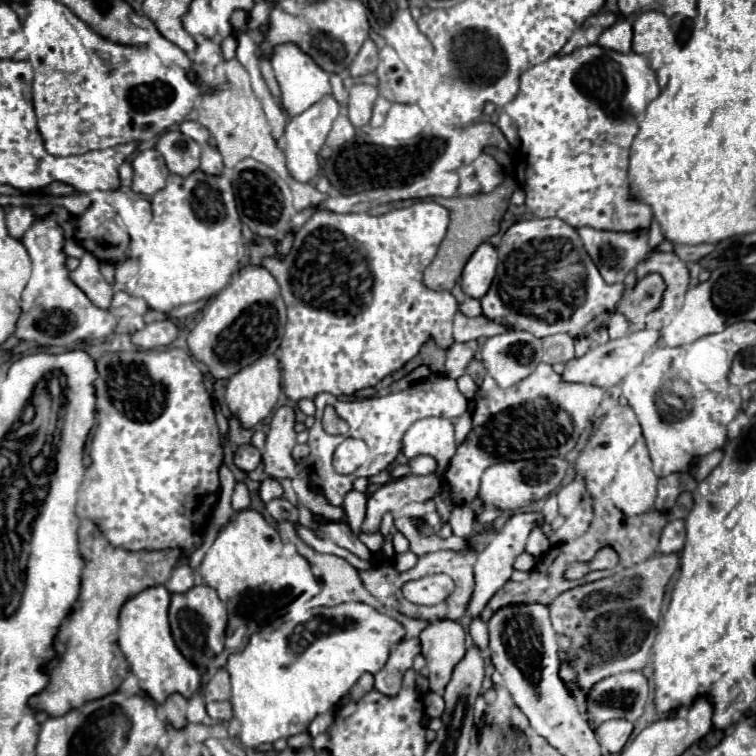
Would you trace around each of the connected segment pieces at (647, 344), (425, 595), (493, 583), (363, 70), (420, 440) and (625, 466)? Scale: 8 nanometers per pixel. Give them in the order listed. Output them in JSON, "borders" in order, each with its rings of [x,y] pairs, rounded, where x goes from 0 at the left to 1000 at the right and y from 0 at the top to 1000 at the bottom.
{"borders":[[[[851,435],[851,438],[840,438],[840,440],[832,440],[821,448],[813,448],[813,451],[803,451],[798,456],[790,456],[787,462],[776,464],[774,470],[769,472],[761,472],[755,478],[747,480],[747,488],[742,493],[742,501],[750,504],[750,507],[782,507],[787,512],[795,512],[795,515],[806,515],[811,509],[816,509],[819,504],[827,501],[827,496],[843,485],[853,467],[861,462],[861,456],[869,451],[869,438],[861,438],[861,435]]],[[[565,761],[552,769],[541,769],[533,776],[538,795],[552,800],[578,800],[594,790],[599,782],[599,769],[589,761]]],[[[681,679],[681,681],[676,681],[673,689],[668,692],[668,697],[663,702],[657,702],[657,708],[649,713],[649,718],[634,729],[631,742],[626,747],[628,776],[626,776],[626,787],[623,787],[618,808],[615,808],[618,816],[623,816],[623,819],[634,816],[639,803],[647,798],[647,792],[673,769],[673,763],[679,758],[681,737],[694,729],[694,718],[697,718],[702,700],[705,700],[705,692],[716,692],[716,687],[718,687],[716,679]]],[[[485,52],[478,62],[478,67],[472,70],[472,75],[467,78],[462,94],[467,102],[475,102],[475,99],[485,99],[485,97],[493,97],[496,89],[499,89],[499,62],[491,52]]],[[[565,552],[546,560],[546,565],[536,573],[533,581],[533,602],[541,607],[549,602],[575,604],[581,612],[581,631],[602,602],[602,594],[604,591],[599,578],[599,560],[586,552]]],[[[851,583],[840,586],[829,597],[824,610],[819,612],[816,628],[803,647],[803,655],[808,657],[813,671],[819,671],[827,681],[848,681],[848,679],[856,679],[856,676],[864,673],[866,655],[869,655],[869,628],[864,626],[861,607],[858,607],[858,599],[856,599],[856,591],[853,591]]]]}

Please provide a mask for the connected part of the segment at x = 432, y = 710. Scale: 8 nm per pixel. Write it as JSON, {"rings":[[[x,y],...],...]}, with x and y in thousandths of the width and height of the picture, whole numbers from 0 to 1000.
{"rings":[[[565,917],[562,919],[562,943],[567,948],[583,948],[589,938],[589,927],[581,917]]]}

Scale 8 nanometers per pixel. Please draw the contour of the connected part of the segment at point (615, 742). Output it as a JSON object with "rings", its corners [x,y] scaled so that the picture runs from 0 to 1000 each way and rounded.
{"rings":[[[808,951],[790,962],[790,975],[792,975],[792,983],[806,996],[816,996],[829,983],[835,967],[837,967],[837,956],[832,956],[829,951]]]}

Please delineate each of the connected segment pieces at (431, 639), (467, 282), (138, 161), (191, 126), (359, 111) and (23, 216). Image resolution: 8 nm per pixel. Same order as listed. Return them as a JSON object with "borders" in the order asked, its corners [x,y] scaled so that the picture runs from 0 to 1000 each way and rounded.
{"borders":[[[[602,821],[567,827],[557,840],[557,864],[567,885],[567,911],[586,914],[597,898],[602,880],[615,869],[615,835]]],[[[639,321],[612,356],[612,366],[607,374],[615,390],[636,396],[647,385],[647,377],[655,366],[655,351],[657,351],[657,332],[652,329],[652,324]]],[[[208,197],[181,200],[181,205],[176,208],[176,226],[179,231],[173,250],[192,261],[200,261],[210,250],[216,250],[224,234],[224,224],[218,221],[218,213]]],[[[242,160],[242,163],[237,165],[237,171],[239,171],[239,176],[245,176],[245,179],[253,181],[253,184],[258,184],[261,189],[276,189],[276,184],[279,184],[276,171],[269,168],[269,165],[261,163],[261,160]]],[[[475,110],[462,118],[459,152],[470,168],[480,168],[488,163],[496,131],[499,131],[499,118],[493,112]]],[[[22,274],[22,276],[15,276],[15,287],[12,287],[15,295],[9,295],[9,303],[12,303],[12,311],[20,313],[20,316],[30,316],[30,308],[41,300],[44,295],[44,284],[38,276],[30,276],[30,274]]]]}

